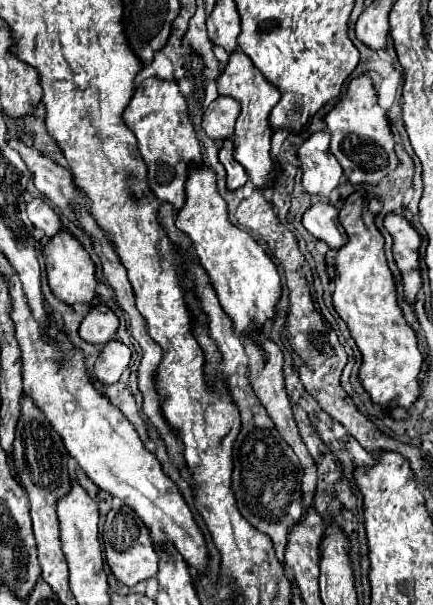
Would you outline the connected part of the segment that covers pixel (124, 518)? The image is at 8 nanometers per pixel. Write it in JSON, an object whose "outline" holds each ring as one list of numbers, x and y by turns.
{"outline":[[124,505,118,511,110,511,106,515,102,533,104,533,102,539,104,539,106,561,108,561,108,567,110,567,112,575,118,581,132,587,132,585,156,575,156,571,158,571,158,555,156,555,154,545,150,541,150,531,130,507]]}

